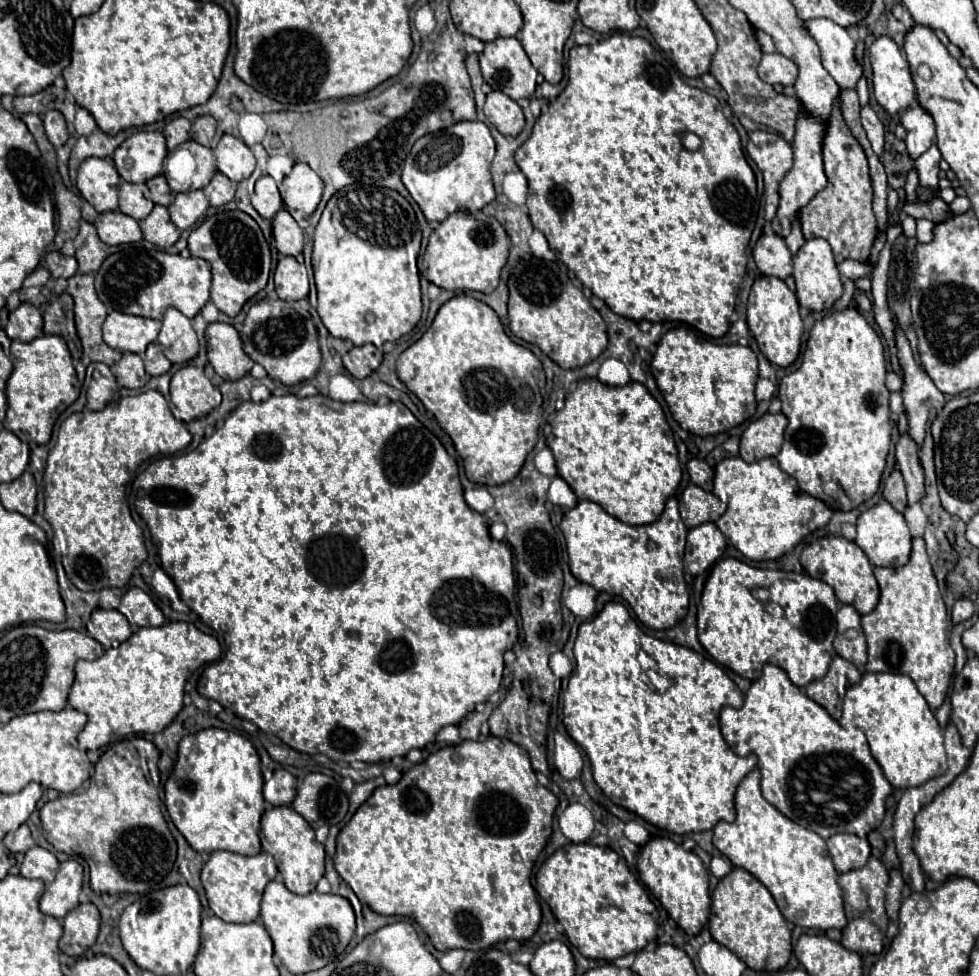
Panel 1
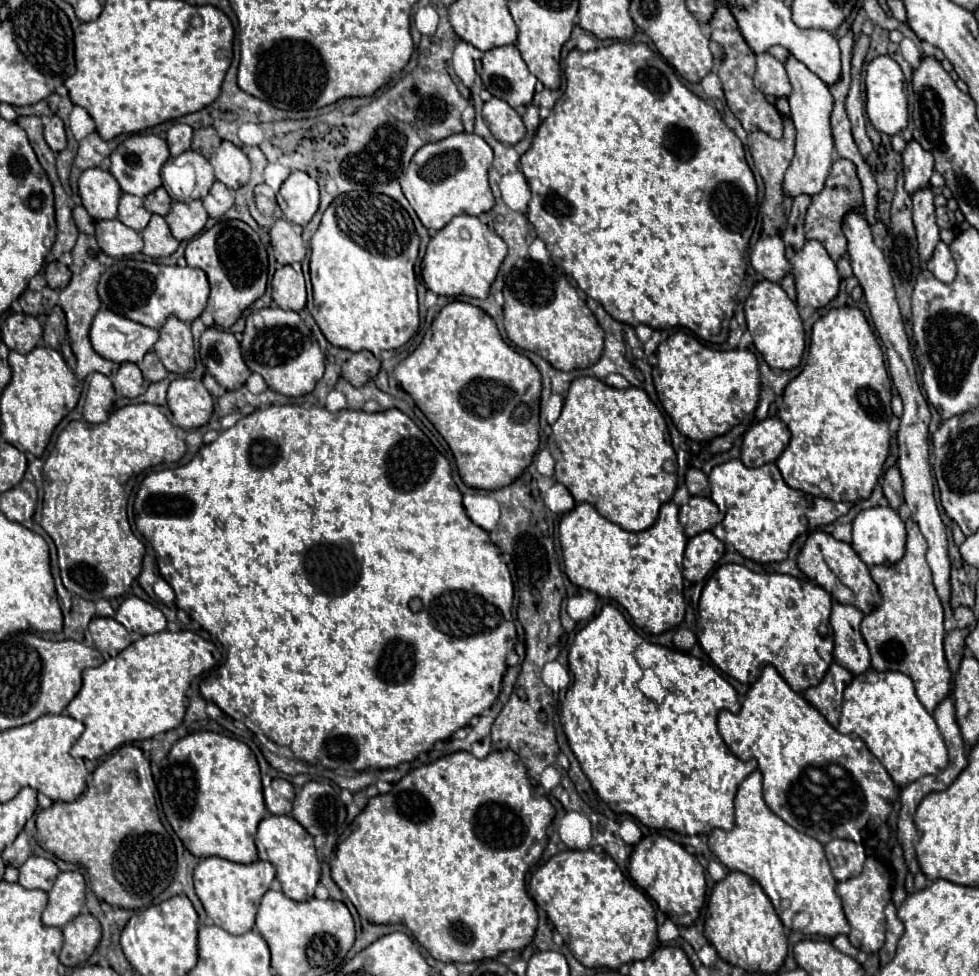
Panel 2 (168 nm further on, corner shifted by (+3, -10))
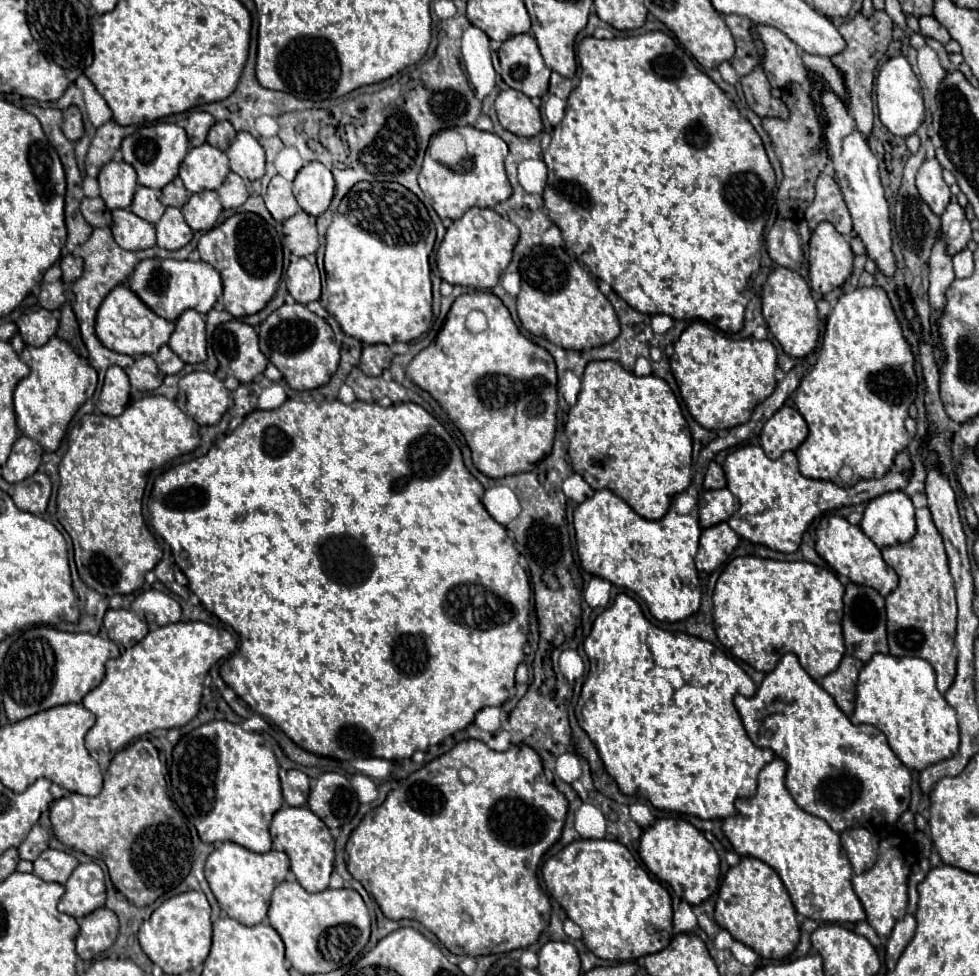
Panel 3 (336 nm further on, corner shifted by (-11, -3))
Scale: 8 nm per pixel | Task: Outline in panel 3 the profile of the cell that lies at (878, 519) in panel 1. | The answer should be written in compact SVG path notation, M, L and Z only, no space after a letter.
M890 491L872 499L864 511L860 529L878 549L908 543L916 535L914 507L906 493Z

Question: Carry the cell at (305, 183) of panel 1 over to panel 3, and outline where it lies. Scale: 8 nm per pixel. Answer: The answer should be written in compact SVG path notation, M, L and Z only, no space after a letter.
M318 161L304 165L294 179L294 197L308 215L322 215L334 197L334 177Z

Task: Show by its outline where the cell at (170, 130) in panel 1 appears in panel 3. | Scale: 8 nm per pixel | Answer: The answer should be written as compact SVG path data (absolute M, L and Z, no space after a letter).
M192 111L188 117L188 125L186 125L186 135L190 139L190 145L202 145L206 141L208 129L214 125L214 117L206 111Z

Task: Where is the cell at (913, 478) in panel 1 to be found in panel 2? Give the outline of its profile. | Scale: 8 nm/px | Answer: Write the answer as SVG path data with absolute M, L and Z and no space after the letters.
M906 520L906 530L908 530L908 540L906 540L906 552L902 556L900 562L890 564L890 566L872 566L872 578L880 588L882 594L882 604L870 612L864 620L862 620L862 636L870 648L870 656L872 656L872 666L880 672L888 672L888 670L898 670L908 674L914 684L916 684L916 694L920 698L920 702L924 704L924 708L928 712L932 712L936 708L938 702L942 702L948 692L950 692L950 670L944 658L944 612L942 612L942 604L940 598L936 594L936 588L932 584L932 572L926 564L926 540L922 536L922 532L918 530L918 526L914 524L914 520Z

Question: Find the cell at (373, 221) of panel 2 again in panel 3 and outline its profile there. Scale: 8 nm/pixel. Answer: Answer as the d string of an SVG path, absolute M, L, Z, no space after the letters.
M356 183L326 231L326 287L330 291L328 313L340 323L342 331L362 343L392 345L420 337L432 323L432 283L429 259L434 249L434 223L424 203L398 183Z

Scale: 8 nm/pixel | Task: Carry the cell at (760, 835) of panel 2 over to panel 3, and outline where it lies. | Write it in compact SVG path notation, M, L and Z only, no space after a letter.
M782 759L770 761L758 775L758 791L750 799L738 799L736 817L724 819L722 831L742 857L756 857L770 865L786 885L792 903L800 915L806 915L808 919L820 921L820 923L860 923L866 919L864 909L860 899L856 897L852 889L852 867L848 863L848 857L840 845L840 835L834 833L828 823L820 817L814 817L806 811L802 811L794 799L790 797L786 785L784 785L784 773L786 773L786 763Z

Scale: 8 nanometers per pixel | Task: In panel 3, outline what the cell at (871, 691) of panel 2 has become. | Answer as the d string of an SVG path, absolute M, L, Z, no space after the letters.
M876 653L872 661L864 665L858 677L856 687L856 709L852 715L852 723L870 723L878 727L892 747L892 751L898 755L898 759L910 769L910 771L924 771L926 767L950 759L958 753L960 747L960 735L958 735L958 721L956 711L946 703L944 695L936 689L936 673L932 665L918 657L892 657Z

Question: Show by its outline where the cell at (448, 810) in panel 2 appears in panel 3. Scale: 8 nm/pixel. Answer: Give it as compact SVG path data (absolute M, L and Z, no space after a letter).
M476 739L460 741L454 749L444 753L442 757L426 763L422 769L414 771L406 779L400 781L398 789L390 791L386 795L386 801L376 807L370 813L364 815L360 825L352 831L347 844L346 851L350 859L347 860L347 869L350 875L362 883L362 887L376 899L382 913L388 919L416 919L420 921L428 931L432 931L440 943L454 955L490 955L490 953L506 953L512 949L524 949L538 941L540 933L548 927L550 921L551 905L550 899L542 895L540 883L536 879L538 863L542 855L560 839L564 819L568 811L568 801L562 793L554 789L552 783L544 783L544 771L542 761L538 753L528 745L512 745L508 751L498 753L492 751L488 745Z

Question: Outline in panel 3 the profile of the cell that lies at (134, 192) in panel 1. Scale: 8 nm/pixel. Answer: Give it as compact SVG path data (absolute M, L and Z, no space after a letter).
M138 187L134 201L132 201L132 213L136 213L138 217L146 219L148 223L156 223L162 215L164 215L164 205L158 199L158 191L150 189L150 187Z

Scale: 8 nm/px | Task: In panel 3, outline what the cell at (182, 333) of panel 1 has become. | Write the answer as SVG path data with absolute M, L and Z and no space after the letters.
M186 309L178 321L176 329L168 341L168 347L184 363L204 363L206 361L205 316L194 309Z

